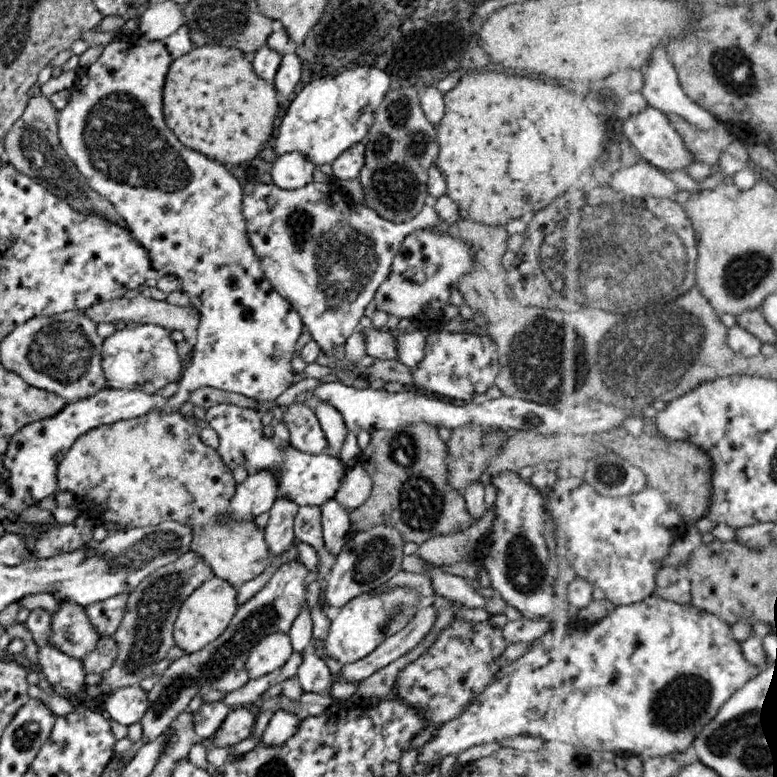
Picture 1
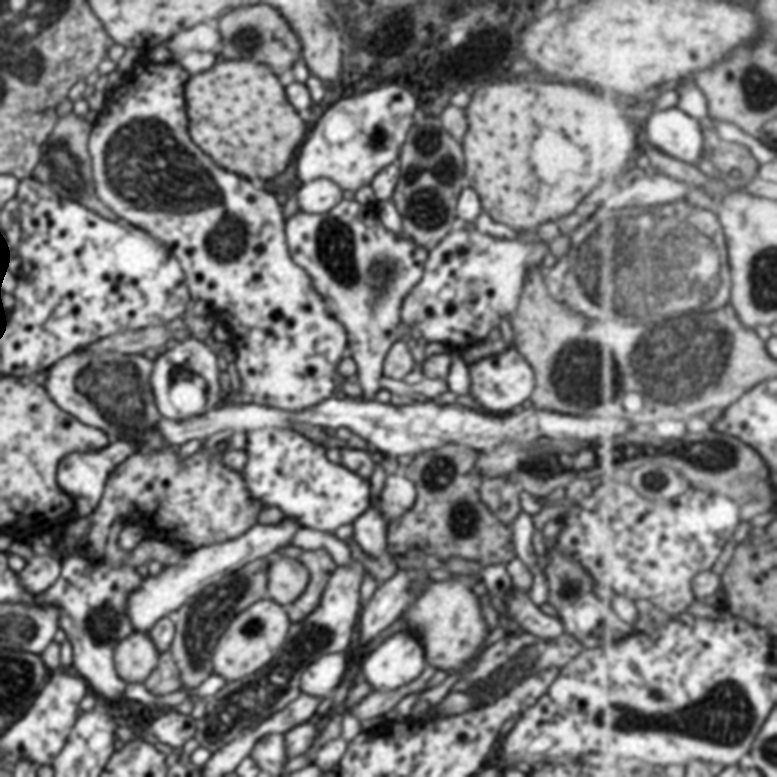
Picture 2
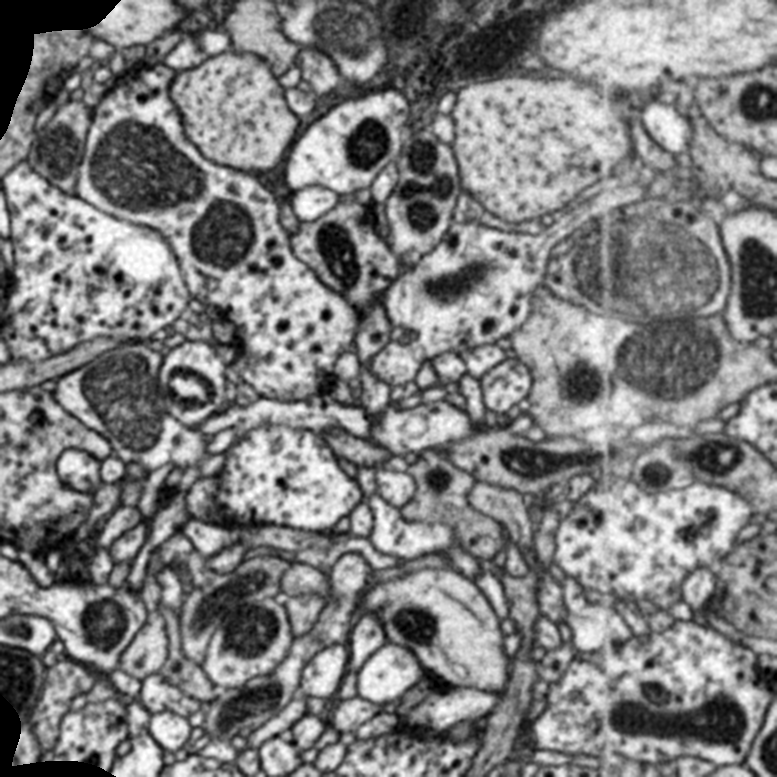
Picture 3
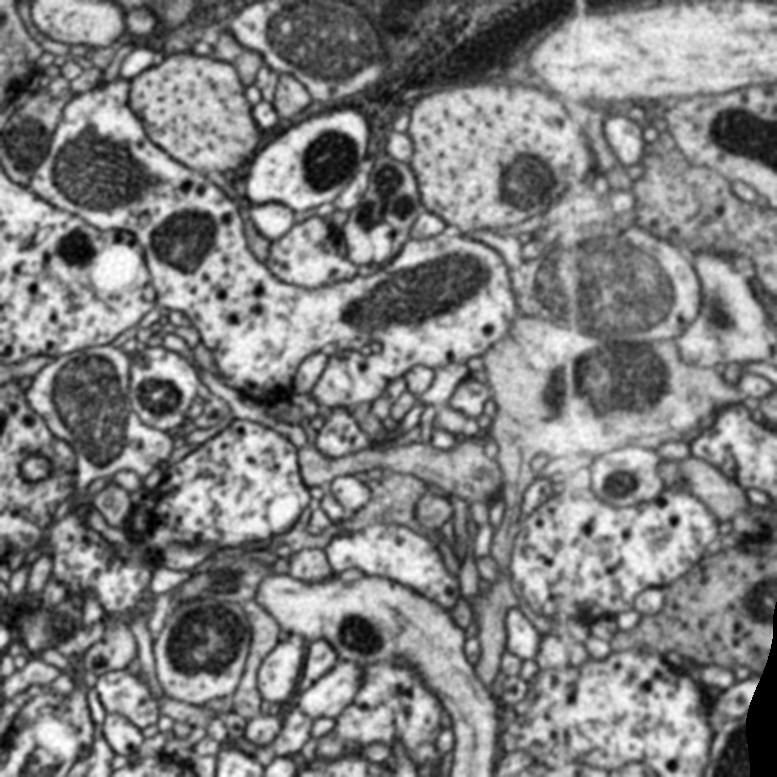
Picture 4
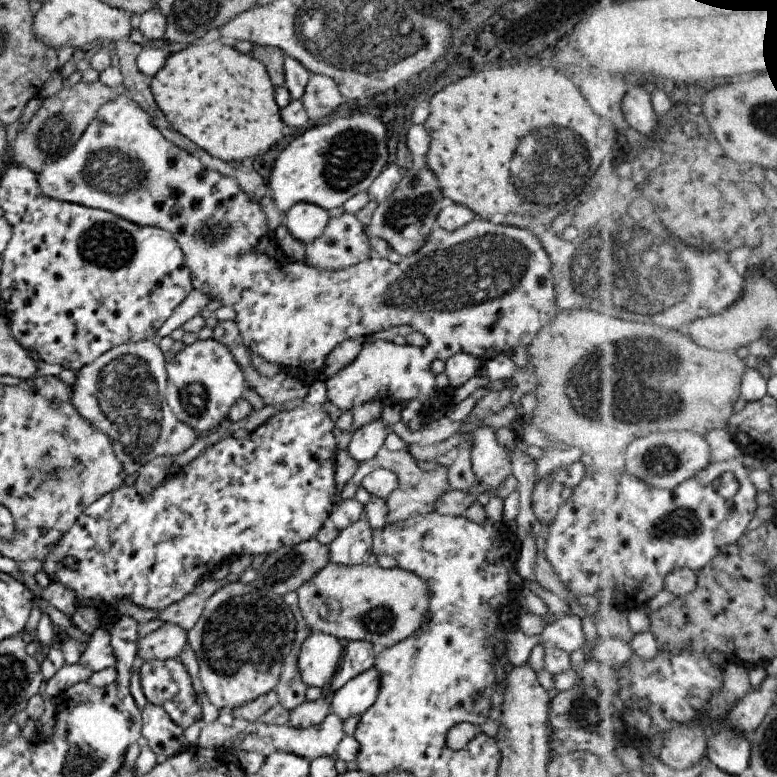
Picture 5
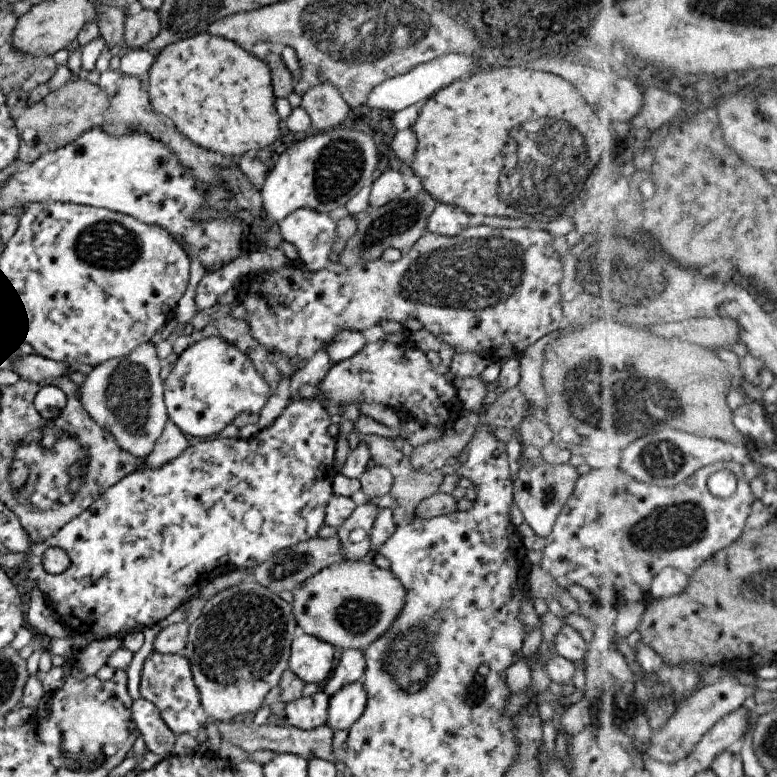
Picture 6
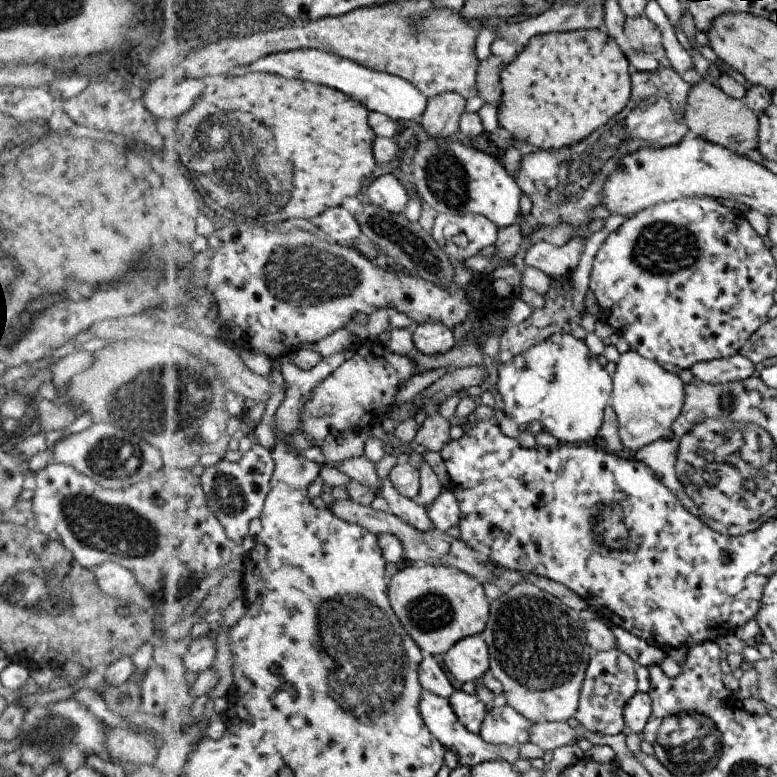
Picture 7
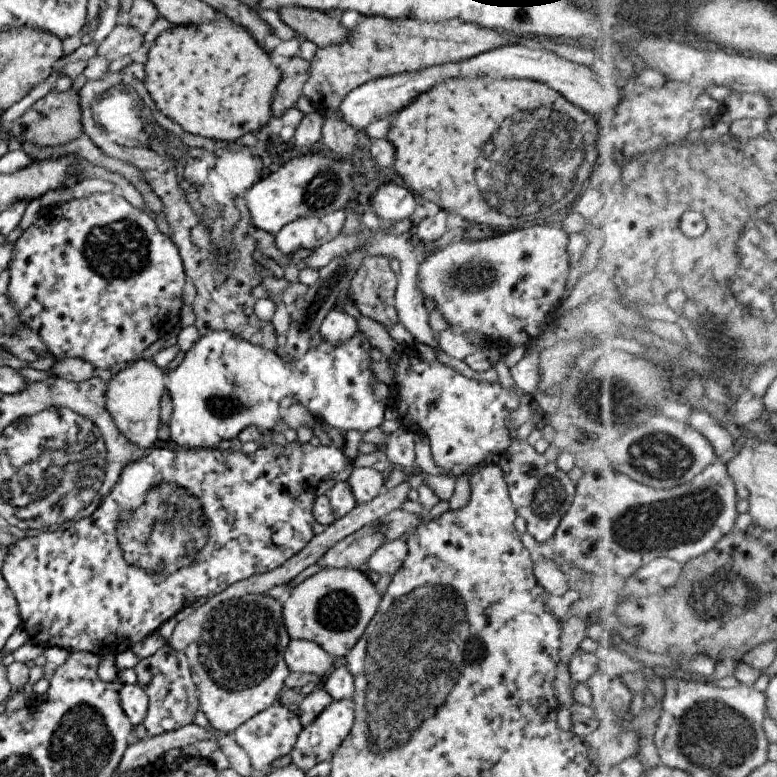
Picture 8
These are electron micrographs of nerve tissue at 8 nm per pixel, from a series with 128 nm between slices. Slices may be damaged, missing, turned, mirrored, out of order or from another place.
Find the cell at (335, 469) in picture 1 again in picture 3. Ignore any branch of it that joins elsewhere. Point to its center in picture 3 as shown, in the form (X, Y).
(285, 476)

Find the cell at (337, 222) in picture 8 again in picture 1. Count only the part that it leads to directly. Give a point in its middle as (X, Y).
(291, 171)

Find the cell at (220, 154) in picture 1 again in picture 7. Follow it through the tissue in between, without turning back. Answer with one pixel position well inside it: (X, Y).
(561, 87)

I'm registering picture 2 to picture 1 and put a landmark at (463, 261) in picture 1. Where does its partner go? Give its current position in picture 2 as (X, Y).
(497, 275)

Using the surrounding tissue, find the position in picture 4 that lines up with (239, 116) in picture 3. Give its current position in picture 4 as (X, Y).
(209, 123)

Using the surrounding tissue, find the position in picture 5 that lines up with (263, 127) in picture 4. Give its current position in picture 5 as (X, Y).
(293, 119)

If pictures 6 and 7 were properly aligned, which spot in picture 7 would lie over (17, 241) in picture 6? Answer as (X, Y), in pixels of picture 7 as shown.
(759, 241)

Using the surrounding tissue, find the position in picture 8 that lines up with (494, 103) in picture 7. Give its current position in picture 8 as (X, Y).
(282, 103)

